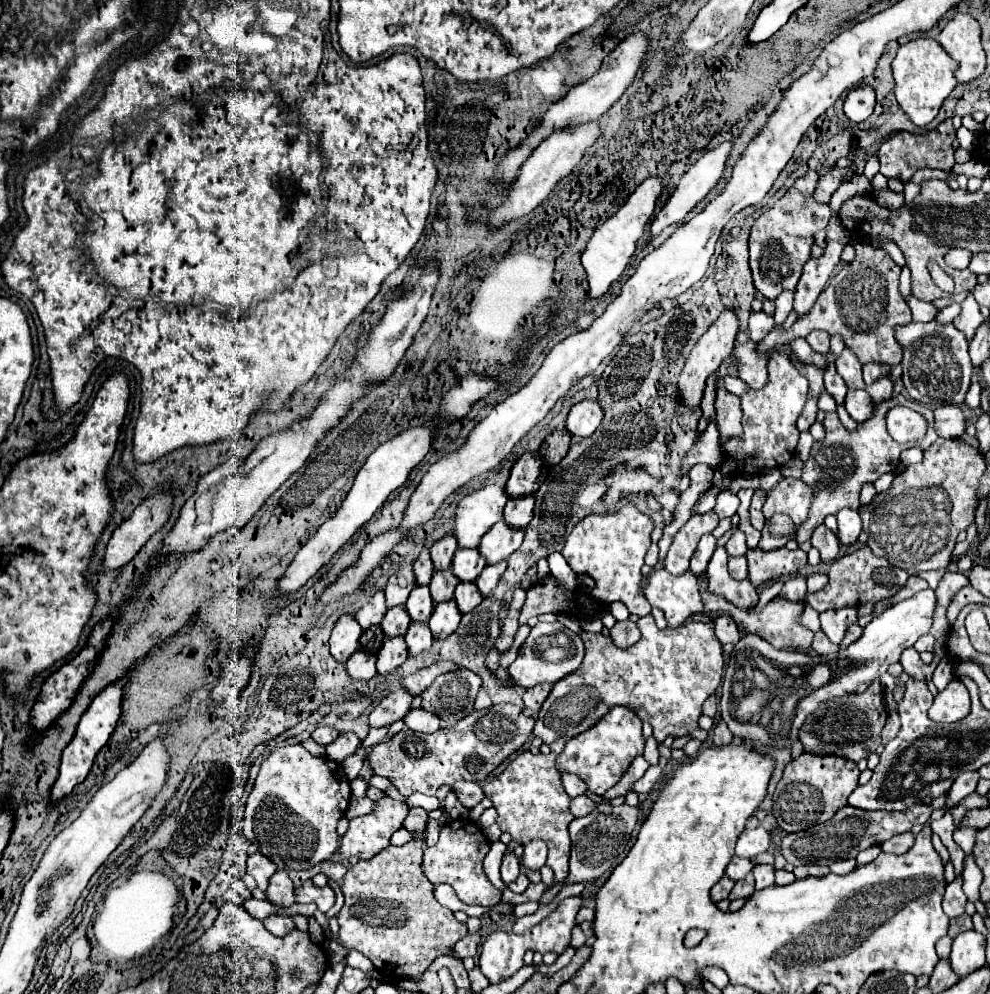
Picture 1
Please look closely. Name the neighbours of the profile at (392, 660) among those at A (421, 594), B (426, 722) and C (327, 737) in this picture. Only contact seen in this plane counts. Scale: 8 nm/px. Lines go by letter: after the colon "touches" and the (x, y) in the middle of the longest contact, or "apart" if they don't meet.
A: apart
B: apart
C: apart

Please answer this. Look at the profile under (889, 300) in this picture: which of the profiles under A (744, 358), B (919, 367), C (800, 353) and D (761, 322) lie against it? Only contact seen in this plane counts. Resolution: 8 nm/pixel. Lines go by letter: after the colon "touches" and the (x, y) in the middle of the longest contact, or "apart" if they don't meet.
A: touches (760, 352)
B: touches (897, 341)
C: touches (796, 338)
D: touches (767, 334)

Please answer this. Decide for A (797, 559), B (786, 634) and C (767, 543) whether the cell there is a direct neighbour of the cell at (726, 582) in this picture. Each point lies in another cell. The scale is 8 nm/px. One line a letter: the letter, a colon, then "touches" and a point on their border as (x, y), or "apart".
A: touches (752, 584)
B: touches (726, 600)
C: apart

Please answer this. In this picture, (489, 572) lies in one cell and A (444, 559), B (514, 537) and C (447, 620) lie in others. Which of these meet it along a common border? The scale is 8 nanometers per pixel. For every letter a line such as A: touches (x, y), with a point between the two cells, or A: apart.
A: apart
B: touches (497, 562)
C: apart

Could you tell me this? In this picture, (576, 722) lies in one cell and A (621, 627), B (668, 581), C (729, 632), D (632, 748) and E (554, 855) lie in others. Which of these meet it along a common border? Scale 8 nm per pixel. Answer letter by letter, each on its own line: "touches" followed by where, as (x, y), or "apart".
A: touches (632, 644)
B: touches (679, 625)
C: touches (715, 635)
D: touches (604, 716)
E: touches (559, 738)

